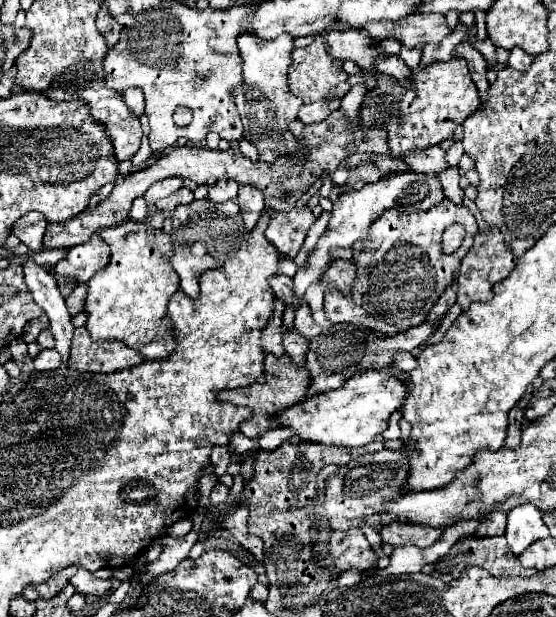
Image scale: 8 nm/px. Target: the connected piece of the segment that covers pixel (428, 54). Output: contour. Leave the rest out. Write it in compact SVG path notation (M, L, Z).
M459 24L451 36L447 36L441 44L425 44L423 46L423 54L421 54L421 62L419 62L419 68L427 68L429 64L435 64L435 62L447 62L451 58L451 52L453 48L463 42L463 38L467 36L467 28L463 24Z

